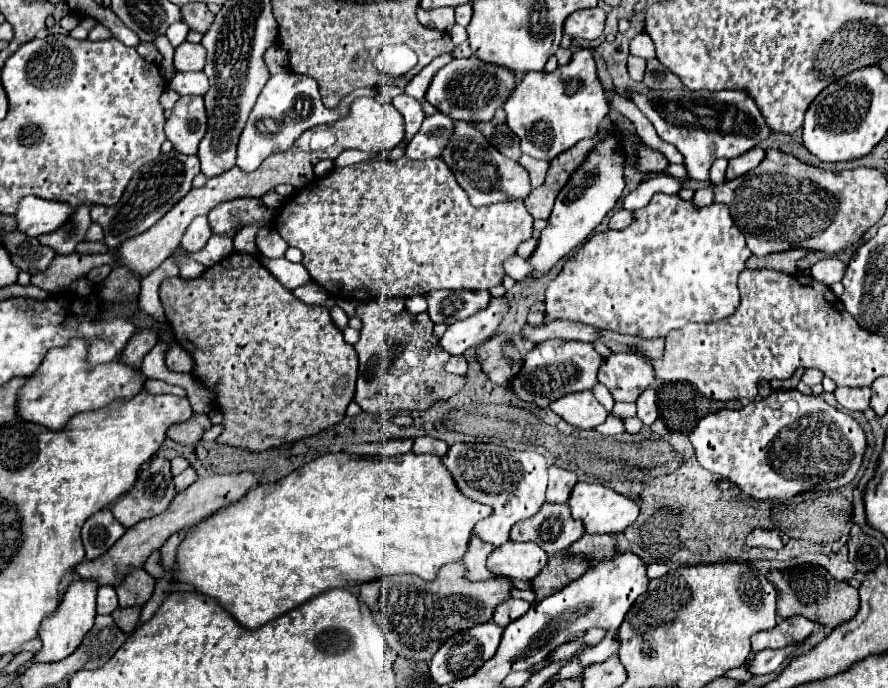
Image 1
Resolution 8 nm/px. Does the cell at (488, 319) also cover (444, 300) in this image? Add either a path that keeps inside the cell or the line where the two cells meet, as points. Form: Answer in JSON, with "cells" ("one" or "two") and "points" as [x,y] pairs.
{"cells":"two","points":[[449,326],[468,317],[473,317],[478,311],[486,309],[491,298]]}

